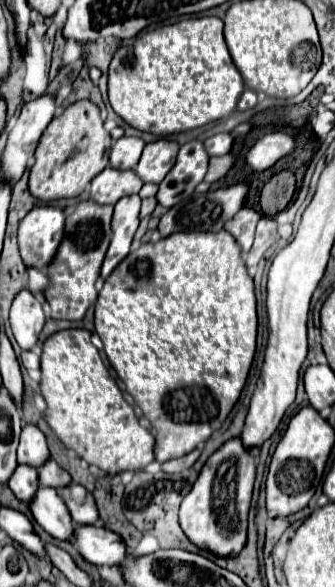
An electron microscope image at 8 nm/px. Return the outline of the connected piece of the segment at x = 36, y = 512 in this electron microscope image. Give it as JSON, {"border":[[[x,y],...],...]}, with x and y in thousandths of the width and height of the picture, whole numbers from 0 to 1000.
{"border":[[[125,828],[113,835],[113,848],[90,859],[101,886],[167,920],[215,923],[221,920],[221,889],[209,882],[197,855],[173,848],[167,835],[143,835]]]}

